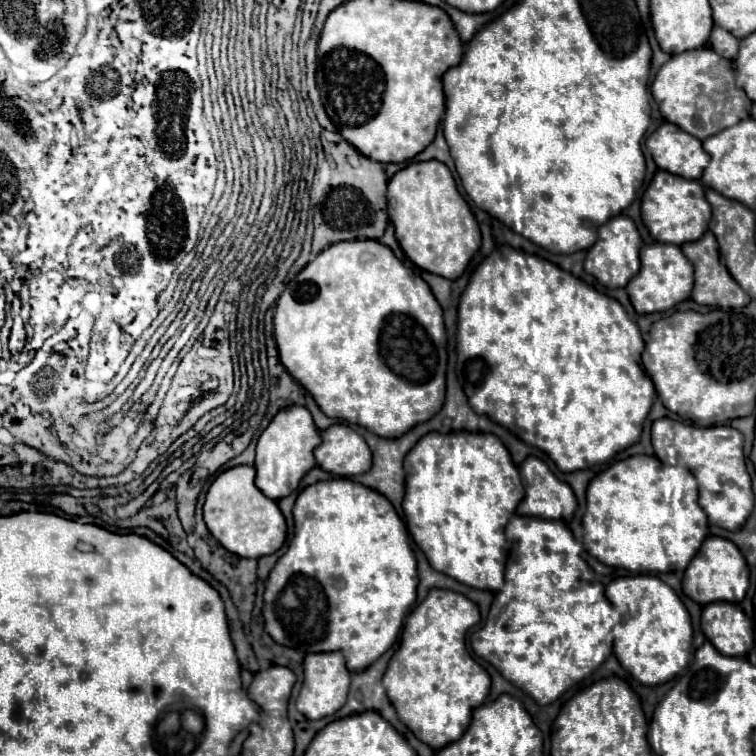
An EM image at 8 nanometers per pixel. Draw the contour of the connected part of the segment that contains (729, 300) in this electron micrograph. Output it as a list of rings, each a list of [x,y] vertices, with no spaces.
[[[705,231],[705,235],[693,243],[685,243],[681,245],[681,249],[685,251],[685,255],[689,255],[689,261],[693,263],[695,267],[695,287],[693,287],[693,293],[691,293],[691,299],[701,303],[701,305],[709,305],[709,307],[731,307],[731,309],[737,309],[737,307],[745,307],[751,297],[745,295],[745,291],[741,291],[741,287],[737,285],[737,281],[729,275],[721,255],[719,255],[719,245],[717,245],[717,239],[711,231]]]

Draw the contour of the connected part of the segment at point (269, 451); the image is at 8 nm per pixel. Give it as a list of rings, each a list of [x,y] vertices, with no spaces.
[[[291,405],[291,407],[281,409],[257,441],[257,457],[255,457],[257,479],[255,479],[255,485],[259,487],[259,491],[275,501],[293,493],[299,487],[299,481],[303,479],[303,475],[315,467],[313,449],[319,443],[321,443],[321,435],[313,423],[313,417],[307,411],[307,407]]]

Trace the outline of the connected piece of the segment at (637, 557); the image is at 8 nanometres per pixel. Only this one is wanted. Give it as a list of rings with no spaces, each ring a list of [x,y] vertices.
[[[633,455],[615,461],[611,467],[591,479],[587,487],[587,509],[581,519],[585,549],[601,563],[623,567],[633,573],[683,571],[707,537],[707,515],[697,503],[697,481],[689,469],[667,465],[655,455]]]

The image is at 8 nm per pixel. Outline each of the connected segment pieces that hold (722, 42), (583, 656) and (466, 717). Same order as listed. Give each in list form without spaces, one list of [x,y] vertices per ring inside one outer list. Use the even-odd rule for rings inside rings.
[[[715,25],[711,31],[711,39],[709,39],[711,47],[725,59],[735,59],[737,55],[737,47],[739,47],[739,39],[733,37],[727,29]]]
[[[513,515],[507,523],[507,539],[509,539],[511,547],[509,547],[509,559],[507,559],[507,567],[505,567],[505,587],[495,593],[495,599],[493,599],[493,605],[491,605],[491,611],[489,611],[489,617],[487,617],[487,623],[483,625],[483,629],[475,631],[471,635],[471,647],[477,657],[489,661],[507,681],[511,681],[515,687],[519,687],[529,697],[533,697],[539,705],[547,705],[547,703],[553,703],[557,697],[561,697],[571,685],[575,685],[581,679],[585,679],[587,675],[591,675],[593,669],[599,667],[611,655],[611,645],[613,645],[611,631],[621,621],[621,613],[609,603],[609,599],[605,597],[605,587],[601,585],[601,581],[595,579],[593,569],[589,569],[589,565],[579,555],[581,545],[575,541],[575,537],[565,521],[549,521],[549,519],[541,519],[541,517]]]
[[[431,589],[423,599],[423,603],[417,605],[407,617],[407,623],[401,635],[401,645],[391,657],[387,671],[383,675],[383,687],[387,689],[387,695],[399,719],[415,733],[417,739],[421,739],[433,749],[441,749],[447,743],[457,741],[469,727],[473,709],[483,705],[485,697],[489,695],[489,687],[491,687],[489,673],[469,655],[465,645],[467,631],[473,625],[477,625],[479,619],[481,615],[479,615],[477,603],[473,603],[465,595],[449,589]]]

